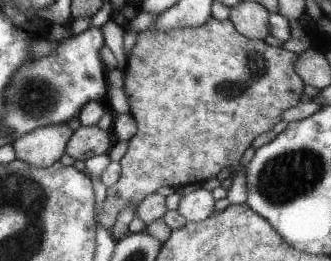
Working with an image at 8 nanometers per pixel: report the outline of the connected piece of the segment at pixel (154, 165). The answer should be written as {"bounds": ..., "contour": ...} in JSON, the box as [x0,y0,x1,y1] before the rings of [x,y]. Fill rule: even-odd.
{"bounds":[99,16,304,229],"contour":[[[213,16],[200,27],[179,27],[168,31],[156,31],[153,27],[148,27],[137,35],[136,42],[131,48],[129,62],[124,72],[124,84],[122,89],[125,91],[127,100],[129,101],[130,114],[135,118],[138,124],[135,136],[131,138],[125,155],[120,160],[122,171],[120,179],[111,186],[106,187],[106,198],[103,202],[99,221],[107,229],[115,226],[117,217],[120,215],[121,208],[128,203],[134,203],[139,206],[140,202],[149,195],[155,193],[160,186],[169,186],[169,188],[183,188],[188,184],[201,183],[203,185],[212,185],[217,174],[223,168],[233,167],[232,176],[239,170],[241,157],[243,153],[252,146],[257,136],[267,132],[281,121],[283,112],[288,108],[294,107],[300,103],[303,94],[304,81],[301,80],[299,74],[295,70],[295,62],[299,59],[297,54],[286,51],[281,47],[273,47],[262,40],[250,39],[243,36],[229,18],[226,20],[217,20]]]}

